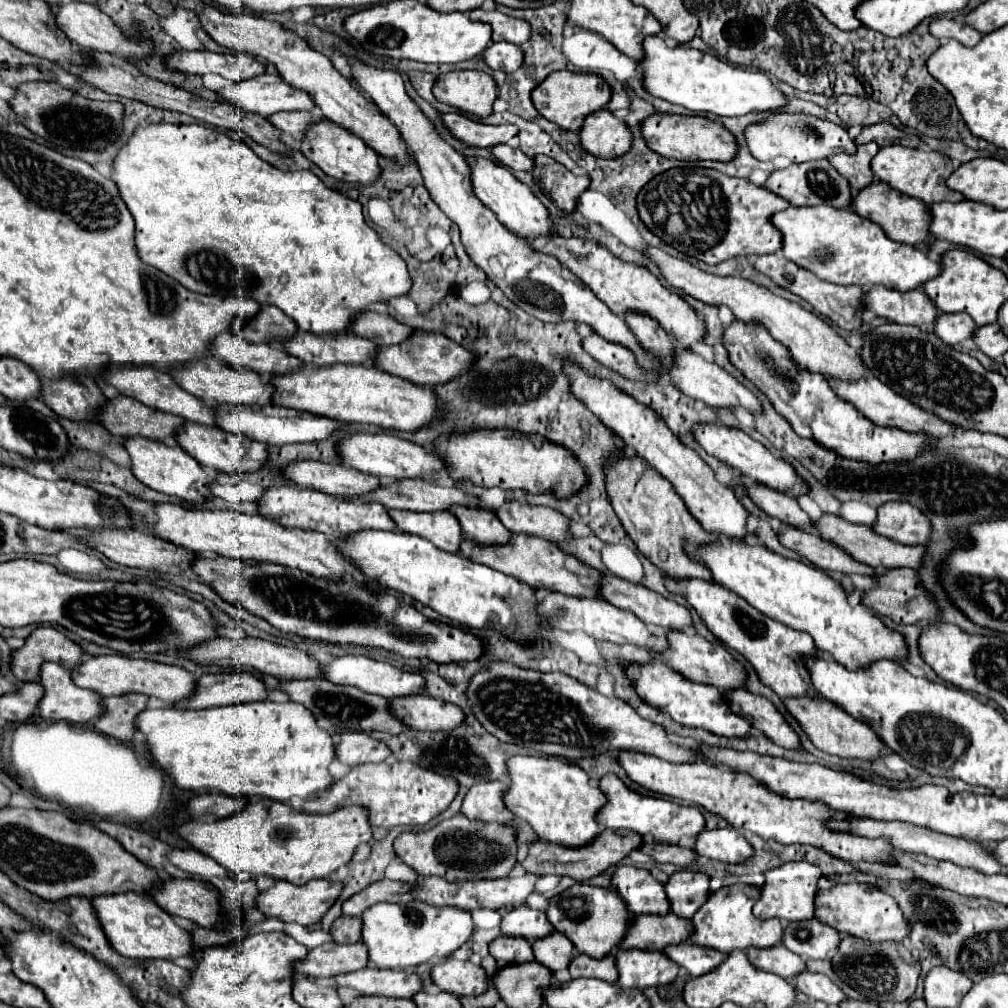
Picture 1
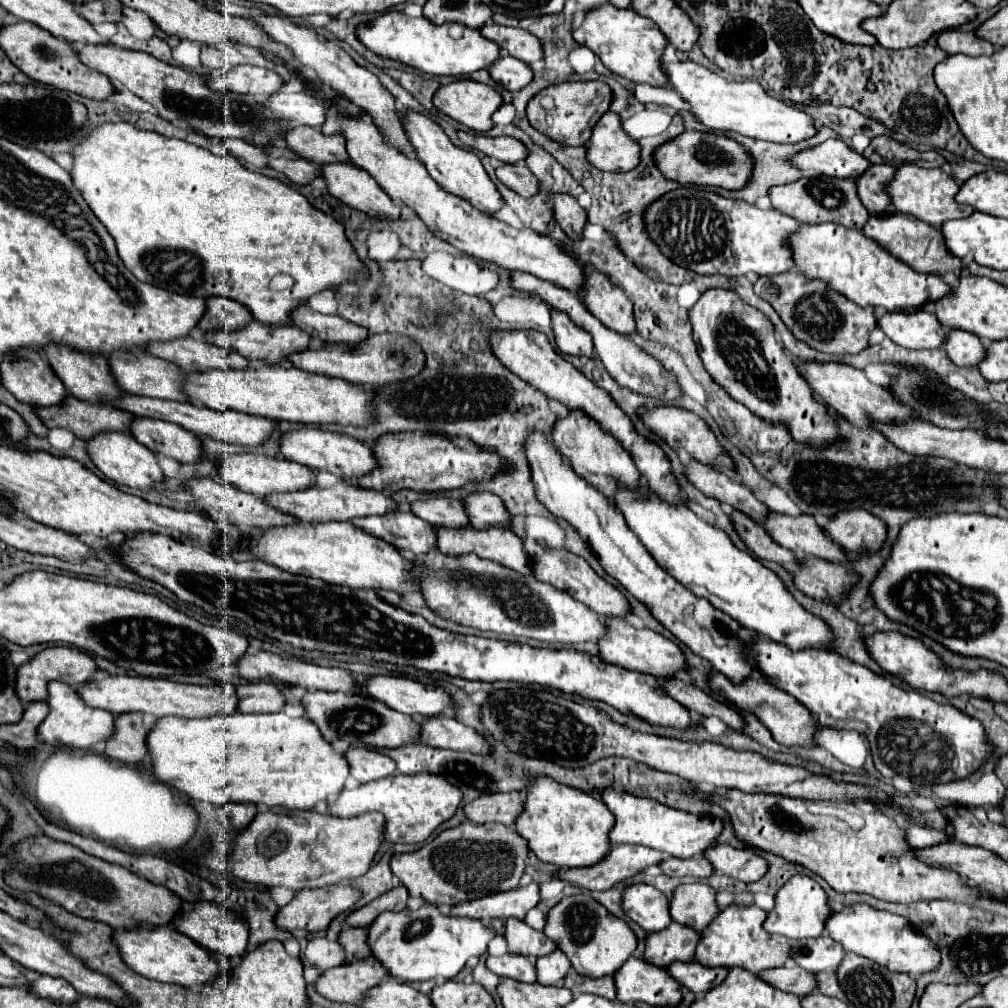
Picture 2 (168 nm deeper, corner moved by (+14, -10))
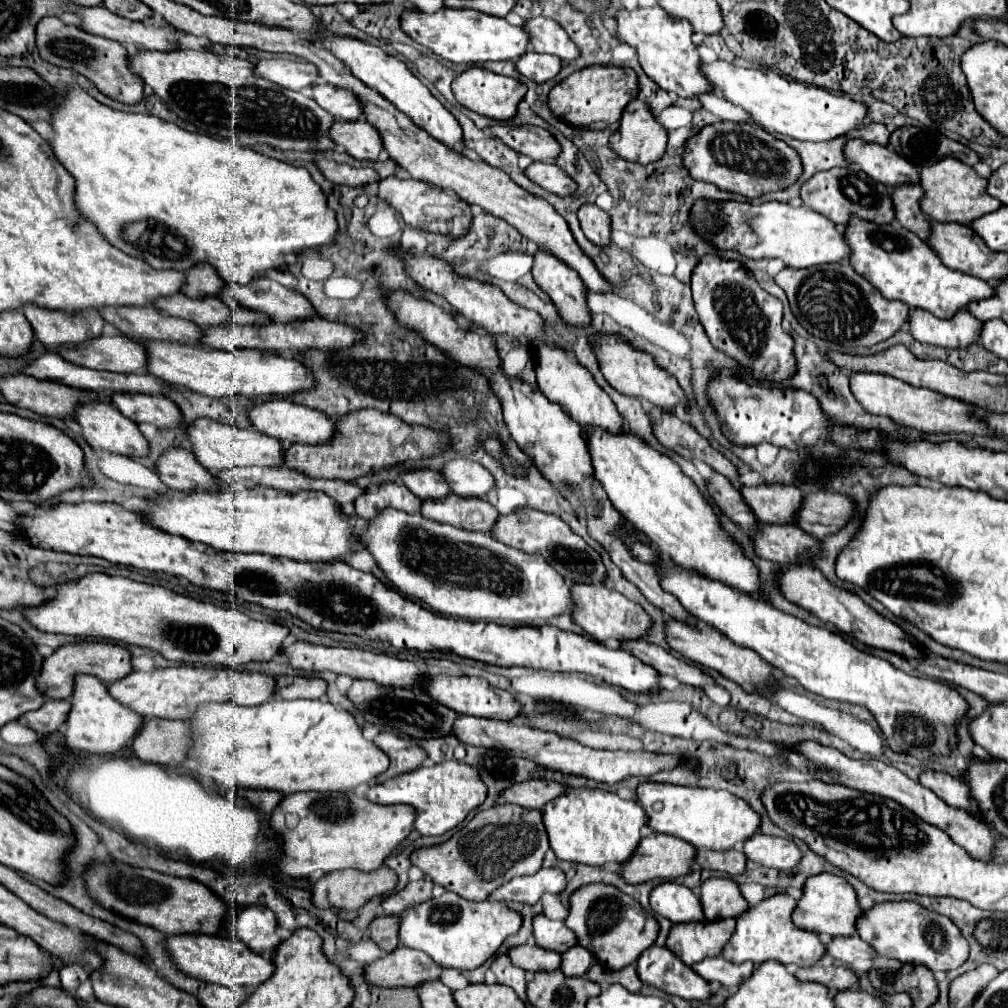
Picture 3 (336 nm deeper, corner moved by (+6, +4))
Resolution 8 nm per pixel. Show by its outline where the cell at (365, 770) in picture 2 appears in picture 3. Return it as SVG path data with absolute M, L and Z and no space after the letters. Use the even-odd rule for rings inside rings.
M381 732L373 742L389 756L391 762L389 768L375 778L377 782L385 782L387 778L411 772L425 760L425 750L415 740L399 738L393 732Z

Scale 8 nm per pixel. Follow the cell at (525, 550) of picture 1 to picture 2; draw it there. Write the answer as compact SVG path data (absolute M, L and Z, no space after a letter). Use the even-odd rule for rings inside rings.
M493 526L493 530L437 530L437 548L443 554L465 554L465 552L475 552L479 558L487 558L493 562L499 562L507 568L513 568L521 574L531 574L529 568L529 556L523 550L523 542L519 536L515 536L511 530L501 530L501 526Z

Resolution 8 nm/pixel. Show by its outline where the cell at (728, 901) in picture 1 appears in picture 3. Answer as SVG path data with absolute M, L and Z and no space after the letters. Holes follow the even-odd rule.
M775 894L761 900L755 906L749 906L743 914L737 916L737 926L729 942L723 946L721 956L729 962L745 962L751 960L759 964L761 960L775 960L785 966L811 966L817 958L825 954L823 944L817 934L795 928L791 922L791 912L795 908L795 900L787 894Z

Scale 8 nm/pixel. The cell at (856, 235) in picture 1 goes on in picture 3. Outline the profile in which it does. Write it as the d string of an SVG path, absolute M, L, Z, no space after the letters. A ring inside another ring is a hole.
M851 216L843 228L843 236L849 246L849 264L853 270L889 300L905 302L911 308L919 306L939 318L951 318L971 300L989 298L993 292L989 282L949 270L917 234L905 230L897 220L879 226L859 216Z

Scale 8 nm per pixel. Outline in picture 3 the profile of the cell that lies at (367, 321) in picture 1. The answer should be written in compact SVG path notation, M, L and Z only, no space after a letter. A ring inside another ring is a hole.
M269 278L253 280L253 284L227 284L223 292L223 300L233 308L233 304L241 304L259 312L269 314L277 322L295 322L295 320L311 320L317 316L313 304L299 292L289 290Z

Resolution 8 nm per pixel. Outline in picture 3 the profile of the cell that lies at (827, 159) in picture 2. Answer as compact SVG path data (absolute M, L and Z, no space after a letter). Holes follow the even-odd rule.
M851 138L845 144L845 158L849 164L857 164L867 176L887 186L919 182L917 166L881 144Z

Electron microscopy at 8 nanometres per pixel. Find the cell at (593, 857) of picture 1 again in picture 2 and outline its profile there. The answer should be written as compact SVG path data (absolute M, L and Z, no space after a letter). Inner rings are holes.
M613 846L613 850L597 864L589 868L573 868L559 874L561 880L585 890L609 890L615 884L641 874L649 866L663 862L663 854L645 846Z

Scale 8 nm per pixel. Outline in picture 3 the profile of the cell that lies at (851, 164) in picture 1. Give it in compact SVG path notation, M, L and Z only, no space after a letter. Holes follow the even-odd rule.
M899 184L891 192L895 218L903 228L909 228L915 232L921 240L927 240L929 236L929 218L921 212L917 200L921 196L923 188L919 184Z

